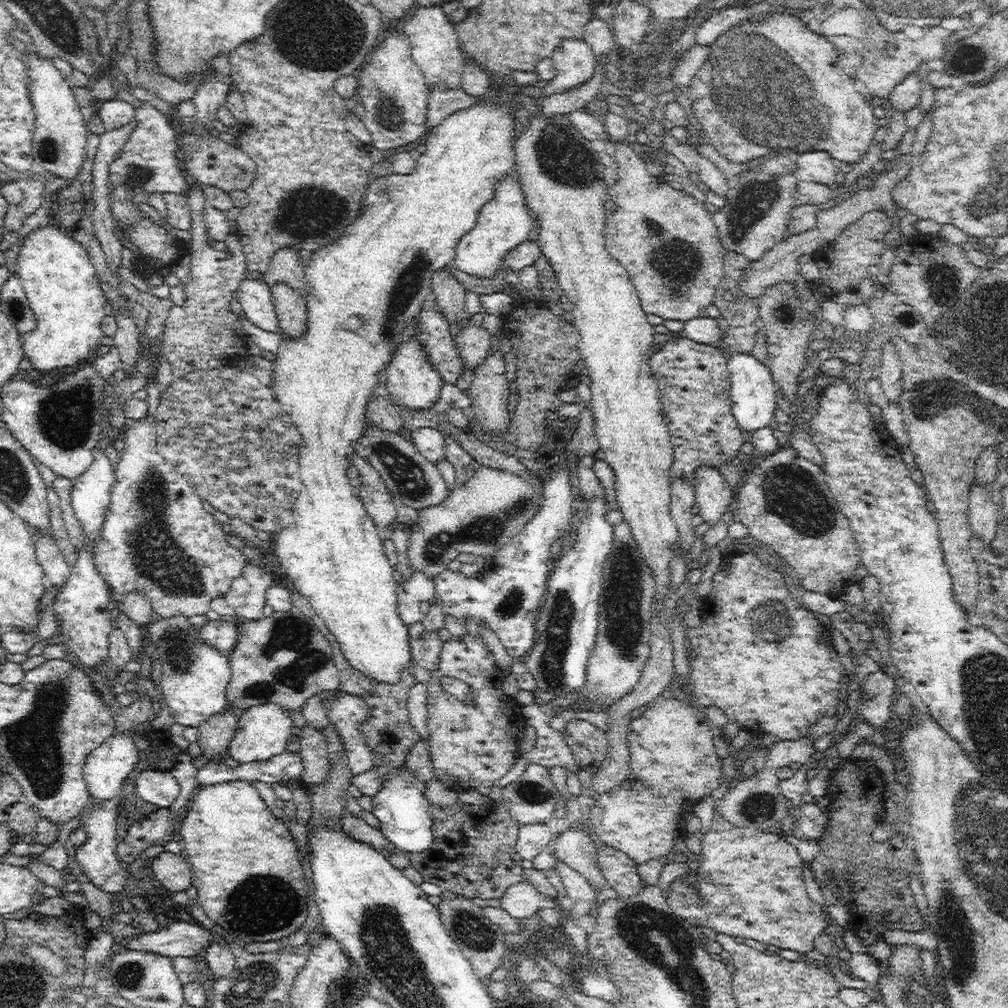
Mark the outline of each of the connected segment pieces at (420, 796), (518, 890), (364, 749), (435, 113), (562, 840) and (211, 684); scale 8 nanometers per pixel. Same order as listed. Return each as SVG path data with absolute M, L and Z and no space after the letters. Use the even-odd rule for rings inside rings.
M404 764L404 768L392 772L383 786L372 796L373 813L380 821L380 831L384 833L387 842L392 842L396 849L406 853L420 853L433 841L430 814L431 804L424 795L426 782L413 776L413 772Z
M525 877L512 884L501 896L501 907L518 920L531 917L541 908L557 908L557 902L539 892Z
M342 692L335 699L325 703L330 726L334 726L344 743L353 775L370 770L374 764L371 748L362 735L363 720L369 715L369 708L359 695Z
M440 85L431 90L428 97L428 109L426 112L426 128L438 126L450 114L458 110L468 109L487 100L487 98L477 97L468 94L464 89L450 89Z
M570 827L557 835L551 844L551 852L557 860L570 866L584 876L596 890L600 890L606 879L598 868L599 849L592 836L582 827Z
M185 614L150 622L148 625L151 655L161 665L161 692L174 722L184 727L200 726L212 714L224 713L226 686L231 680L228 655L202 642L199 629L194 629Z

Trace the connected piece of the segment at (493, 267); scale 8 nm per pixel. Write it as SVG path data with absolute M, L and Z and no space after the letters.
M514 170L495 186L494 198L486 203L479 212L476 224L456 244L454 264L466 274L478 278L492 278L503 270L503 259L521 242L528 238L528 233L536 225L534 216L525 203L524 191L518 182Z

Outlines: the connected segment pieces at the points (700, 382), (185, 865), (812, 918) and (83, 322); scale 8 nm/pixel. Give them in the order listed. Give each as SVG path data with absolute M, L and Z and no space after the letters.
M686 337L671 338L652 352L649 365L658 380L662 412L669 428L674 451L674 461L670 466L670 476L673 480L688 479L692 485L695 485L695 473L699 467L718 467L725 463L736 463L741 457L740 448L745 441L742 429L738 427L731 411L728 357L729 355L721 348L712 344L697 343Z
M169 851L159 853L152 859L152 875L165 890L180 892L193 885L190 863L185 855Z
M714 812L712 824L701 839L701 856L696 889L686 884L686 877L680 877L669 887L669 908L679 917L696 927L708 927L734 938L753 939L763 946L794 950L801 956L815 950L815 939L827 928L824 921L826 911L808 897L804 884L804 861L788 840L776 835L775 831L734 826L720 813Z
M51 222L24 237L17 264L17 277L36 317L36 328L32 332L20 334L24 358L32 362L32 368L44 372L90 360L92 352L100 346L98 342L105 336L103 318L107 316L109 309L94 265L80 242Z

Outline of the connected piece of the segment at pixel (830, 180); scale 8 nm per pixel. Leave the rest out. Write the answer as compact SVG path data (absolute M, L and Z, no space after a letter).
M802 151L797 158L799 174L806 179L826 185L836 185L838 162L828 151Z

